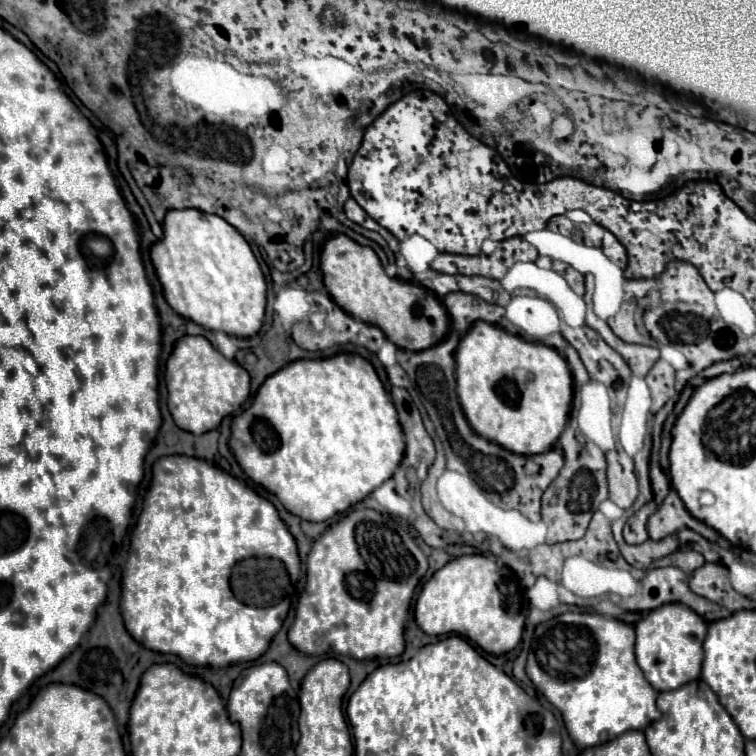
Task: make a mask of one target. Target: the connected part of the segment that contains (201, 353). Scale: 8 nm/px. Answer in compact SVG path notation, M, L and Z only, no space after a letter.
M182 336L180 340L174 342L174 350L166 362L166 388L168 388L168 410L176 426L192 434L204 434L216 428L224 416L238 410L242 402L250 396L250 376L238 362L224 358L204 336Z

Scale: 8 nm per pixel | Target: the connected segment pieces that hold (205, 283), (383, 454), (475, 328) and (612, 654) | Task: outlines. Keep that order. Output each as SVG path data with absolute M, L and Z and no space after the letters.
M196 208L168 210L162 230L164 230L164 236L152 244L150 258L156 268L156 276L164 288L166 302L180 316L194 320L196 324L208 330L218 330L218 332L226 332L240 338L254 336L260 330L262 320L264 320L266 280L244 236L234 226L230 226L224 218L216 214L200 212Z
M336 354L322 360L294 360L268 376L252 406L234 418L230 448L242 470L270 490L282 506L308 522L322 522L364 500L388 480L404 456L398 412L374 366L360 354Z
M474 322L456 350L456 392L470 426L502 448L538 454L554 446L572 404L572 372L550 346L526 342L500 326Z
M566 612L538 624L526 662L526 674L544 698L560 710L566 730L578 748L604 744L628 730L644 730L648 724L662 718L656 708L656 690L644 678L634 658L634 626L614 618Z

